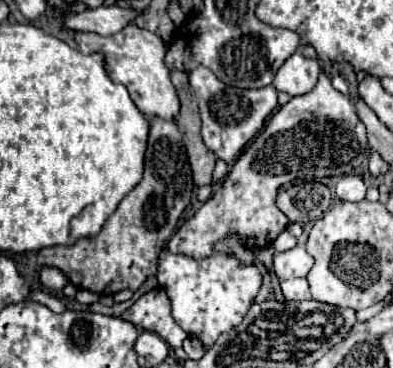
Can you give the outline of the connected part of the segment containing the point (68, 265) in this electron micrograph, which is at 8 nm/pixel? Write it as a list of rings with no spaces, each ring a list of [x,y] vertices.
[[[150,118],[150,136],[142,182],[118,204],[100,234],[82,238],[74,246],[52,246],[38,252],[38,266],[60,268],[76,288],[106,296],[120,290],[136,292],[156,274],[158,252],[166,246],[178,226],[180,214],[192,198],[194,182],[182,144],[182,134],[174,122]]]

